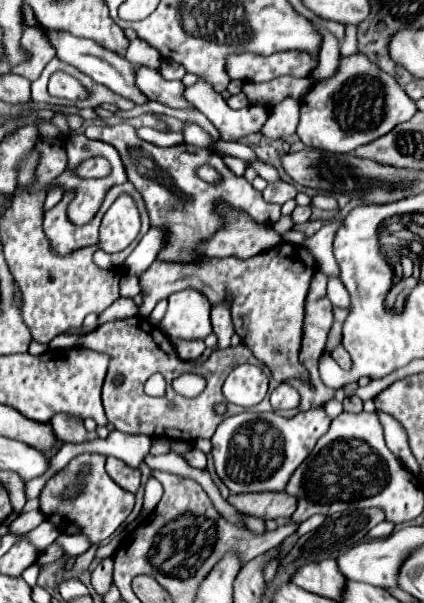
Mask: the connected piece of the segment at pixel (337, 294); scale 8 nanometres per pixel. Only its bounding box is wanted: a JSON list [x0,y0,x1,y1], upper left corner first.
[328,276,350,310]

